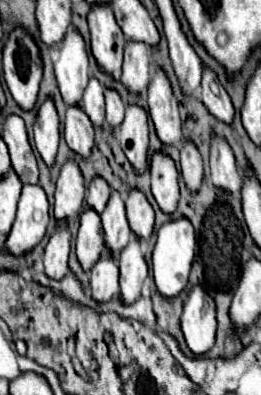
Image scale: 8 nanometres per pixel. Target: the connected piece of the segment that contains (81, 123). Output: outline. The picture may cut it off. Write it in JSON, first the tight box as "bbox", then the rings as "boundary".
{"bbox":[65,105,93,157],"boundary":[[[69,105],[67,107],[67,117],[65,117],[65,141],[69,143],[69,147],[83,155],[89,157],[91,149],[93,149],[93,125],[91,119],[87,117],[87,113],[83,113],[83,109],[79,105]]]}

